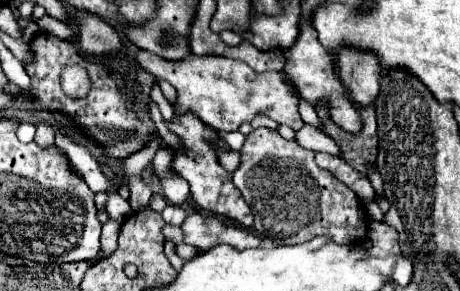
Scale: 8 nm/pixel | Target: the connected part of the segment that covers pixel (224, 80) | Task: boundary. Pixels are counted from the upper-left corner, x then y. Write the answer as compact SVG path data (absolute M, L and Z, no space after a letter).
M148 51L130 53L128 59L138 63L144 71L152 73L158 79L166 79L176 91L176 111L186 113L188 109L198 113L198 117L216 131L236 131L240 123L252 121L256 115L268 115L280 125L288 125L292 129L300 129L304 125L298 113L298 89L288 81L284 71L264 71L256 73L242 61L226 59L226 57L196 57L190 55L184 61L164 61Z

